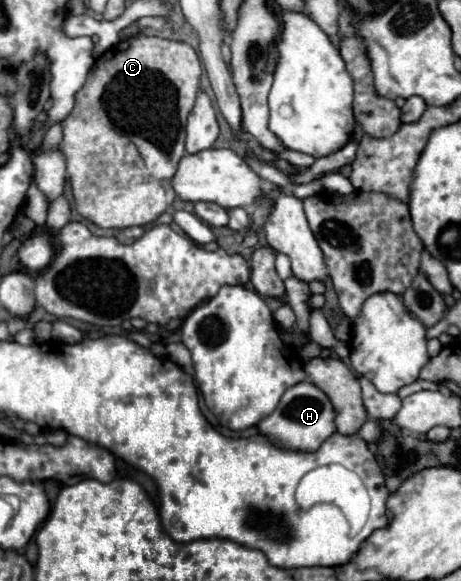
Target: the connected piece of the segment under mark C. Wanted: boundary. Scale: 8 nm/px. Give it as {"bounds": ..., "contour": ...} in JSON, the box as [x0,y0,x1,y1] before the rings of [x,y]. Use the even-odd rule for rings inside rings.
{"bounds":[59,33,201,229],"contour":[[[137,33],[135,37],[129,37],[125,41],[119,41],[115,47],[111,47],[109,51],[105,51],[95,65],[91,67],[85,85],[81,87],[81,91],[77,91],[75,95],[75,107],[69,113],[69,117],[65,117],[61,121],[63,125],[63,139],[59,143],[59,151],[65,155],[67,161],[67,175],[73,187],[73,199],[75,199],[75,209],[81,217],[89,219],[91,223],[103,227],[103,229],[125,229],[125,227],[133,227],[133,225],[147,225],[153,219],[157,219],[161,213],[165,213],[165,209],[175,201],[175,193],[171,187],[171,177],[177,171],[177,165],[181,161],[181,157],[185,155],[185,121],[189,111],[193,109],[195,103],[195,95],[199,91],[199,77],[201,77],[201,63],[199,57],[195,53],[195,49],[183,41],[171,41],[171,39],[161,39],[161,37],[147,37],[143,33]]]}

